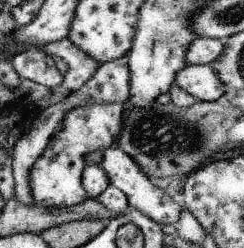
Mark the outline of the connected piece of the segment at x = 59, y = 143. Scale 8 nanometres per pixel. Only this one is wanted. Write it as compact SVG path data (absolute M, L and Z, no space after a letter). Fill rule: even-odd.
M97 104L86 108L75 108L63 119L60 127L62 130L55 133L51 139L54 143L49 144L45 153L34 163L30 171L30 186L36 204L40 206L64 208L79 205L89 196L81 183L81 176L85 170L85 156L96 150L110 148L116 144L116 139L121 131L123 117L127 110L127 104Z

